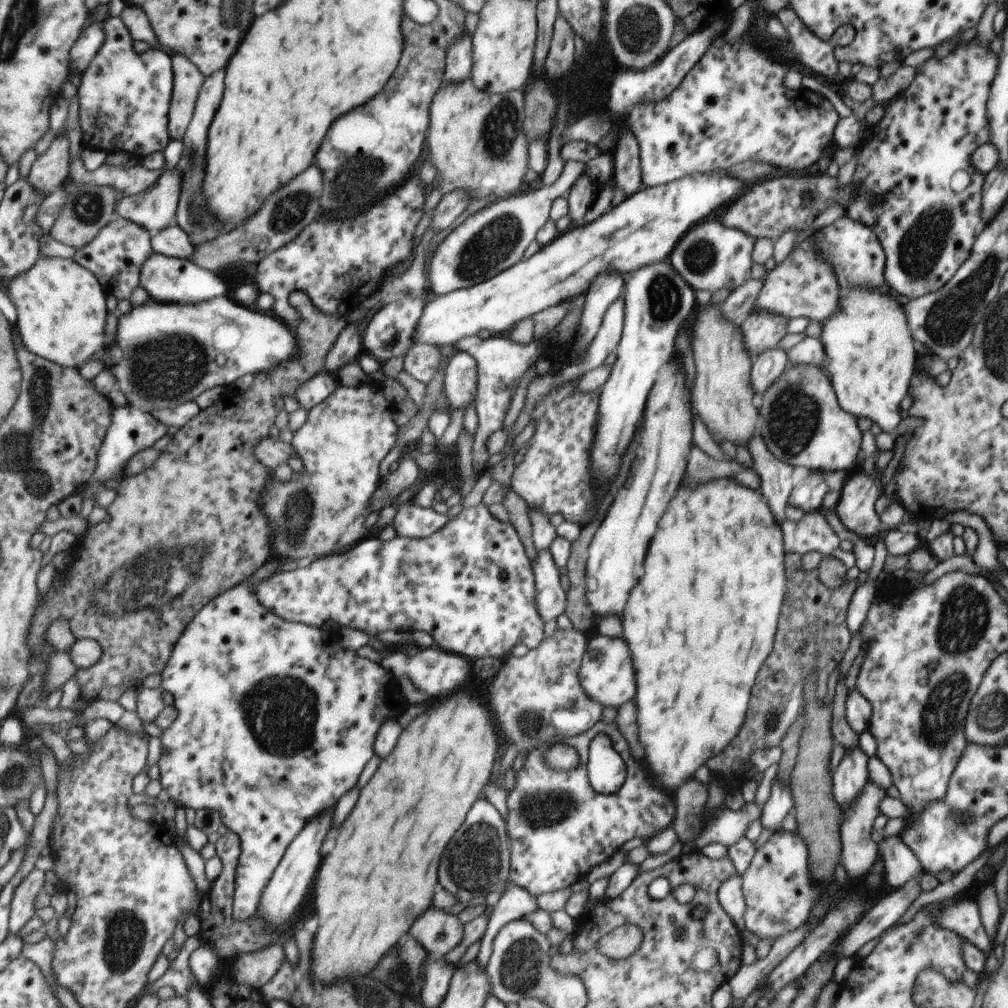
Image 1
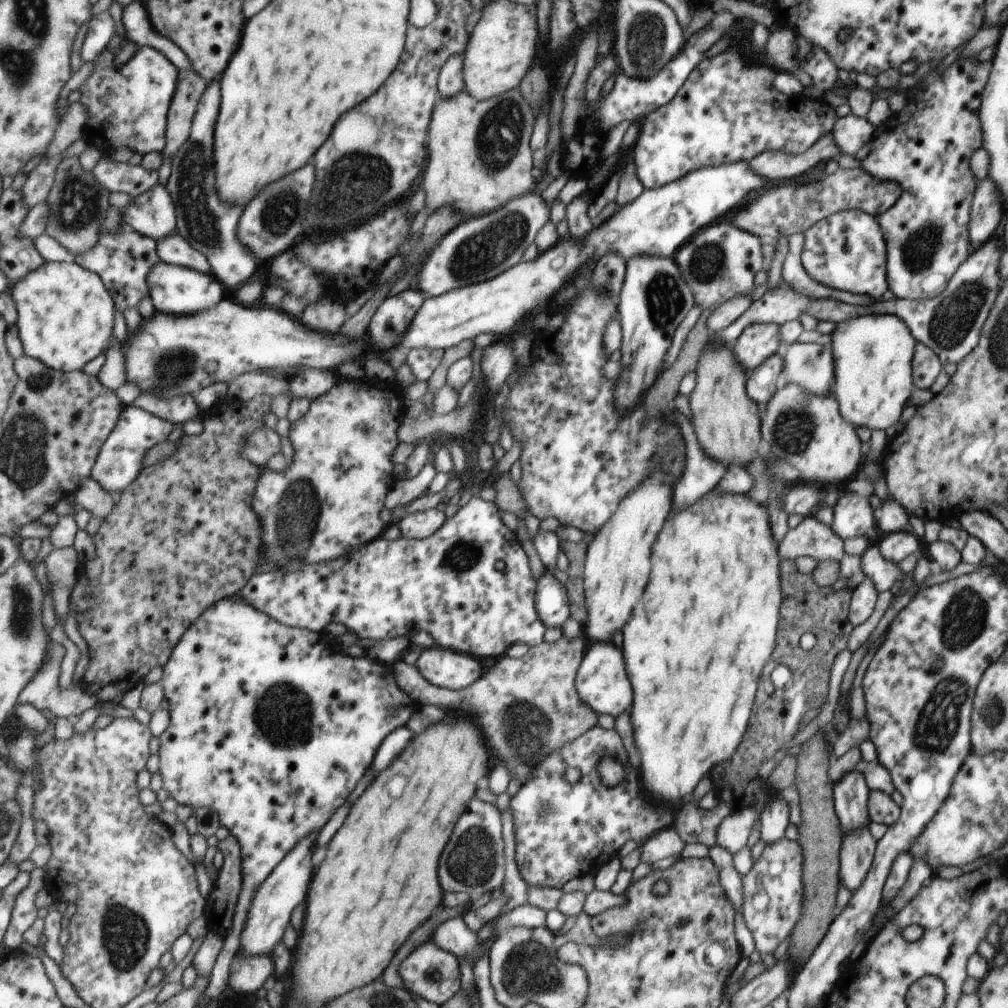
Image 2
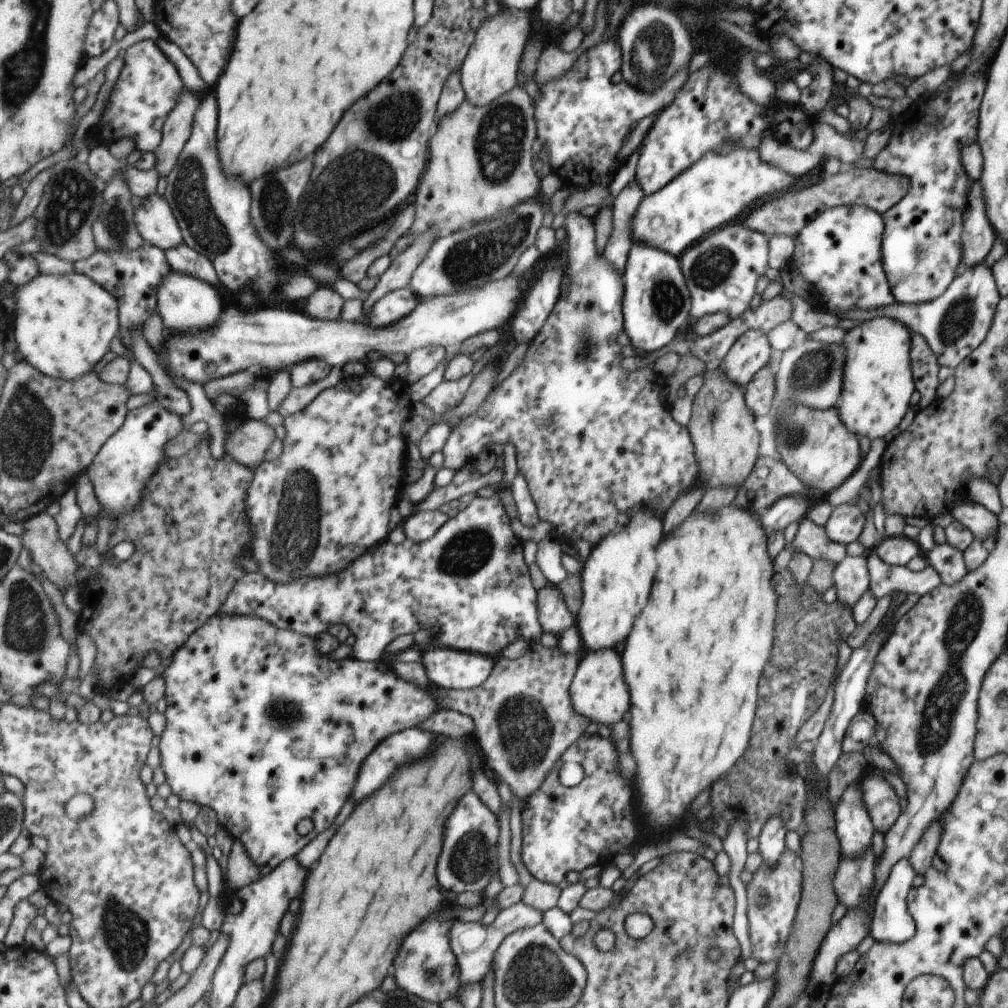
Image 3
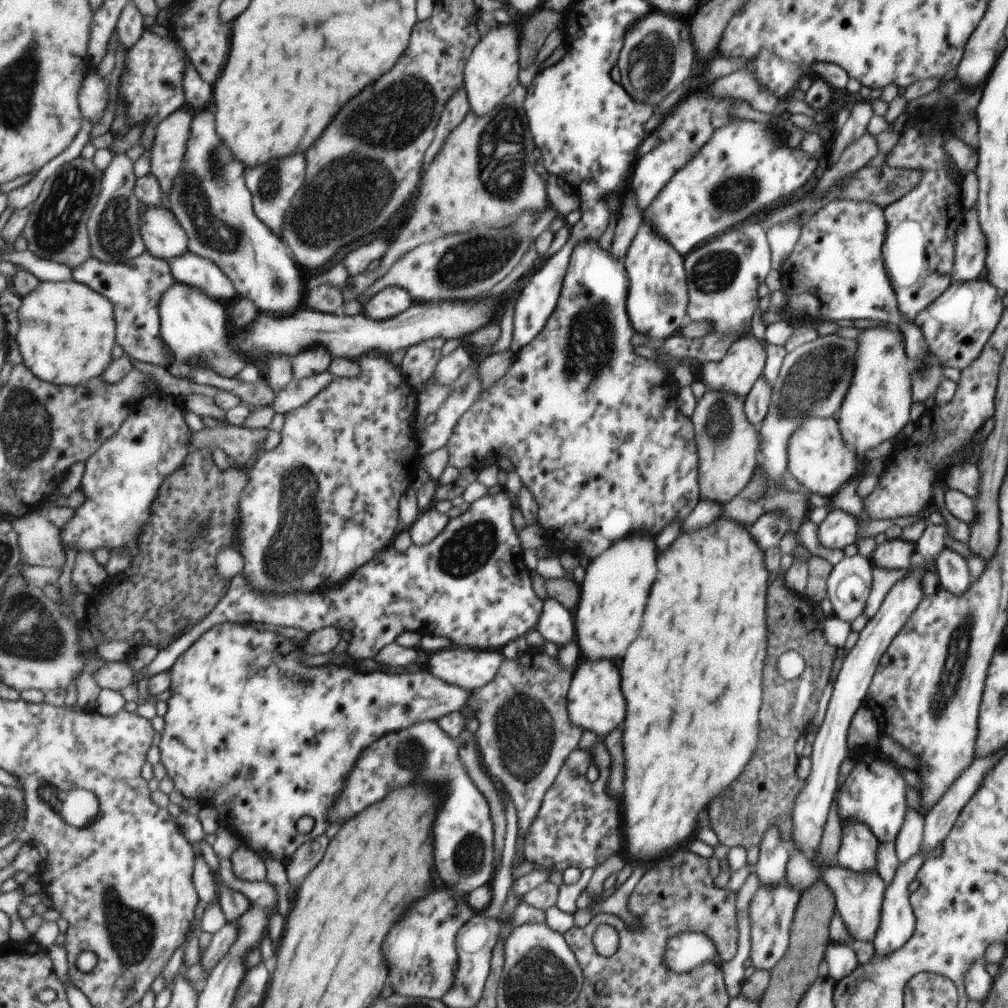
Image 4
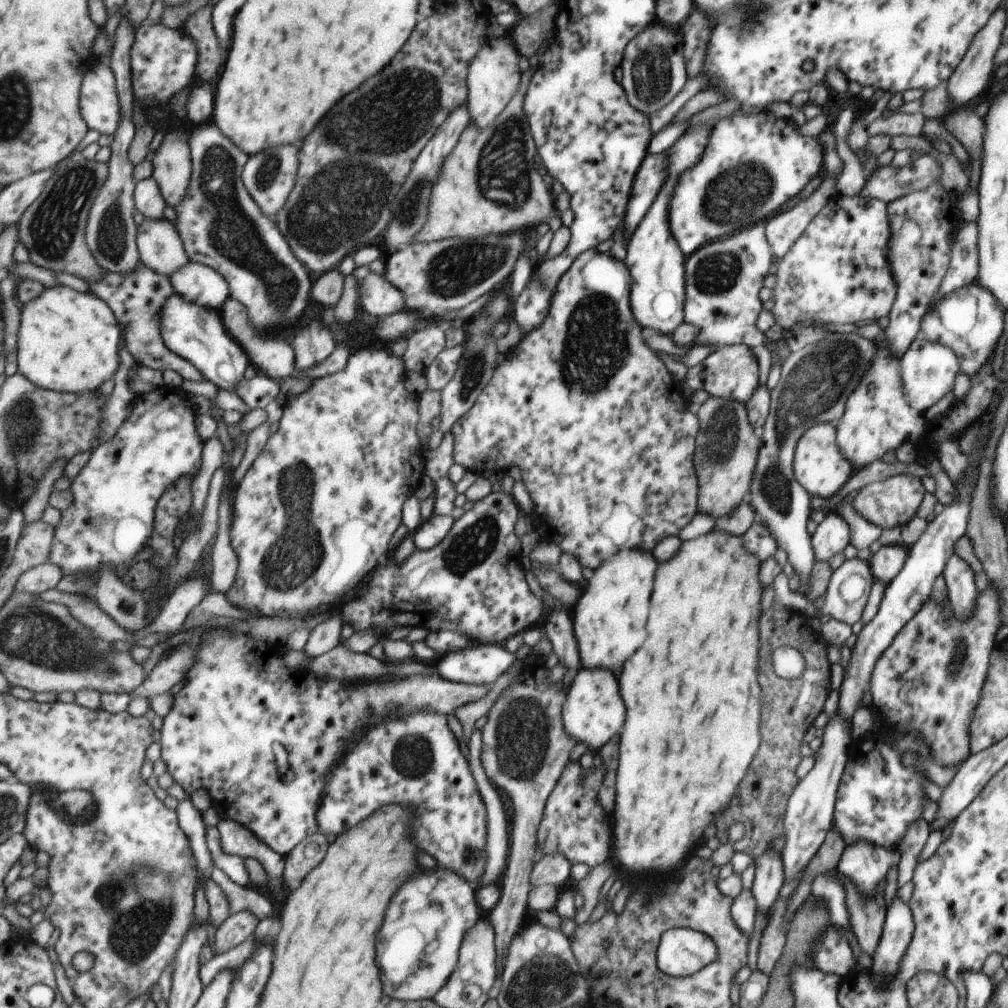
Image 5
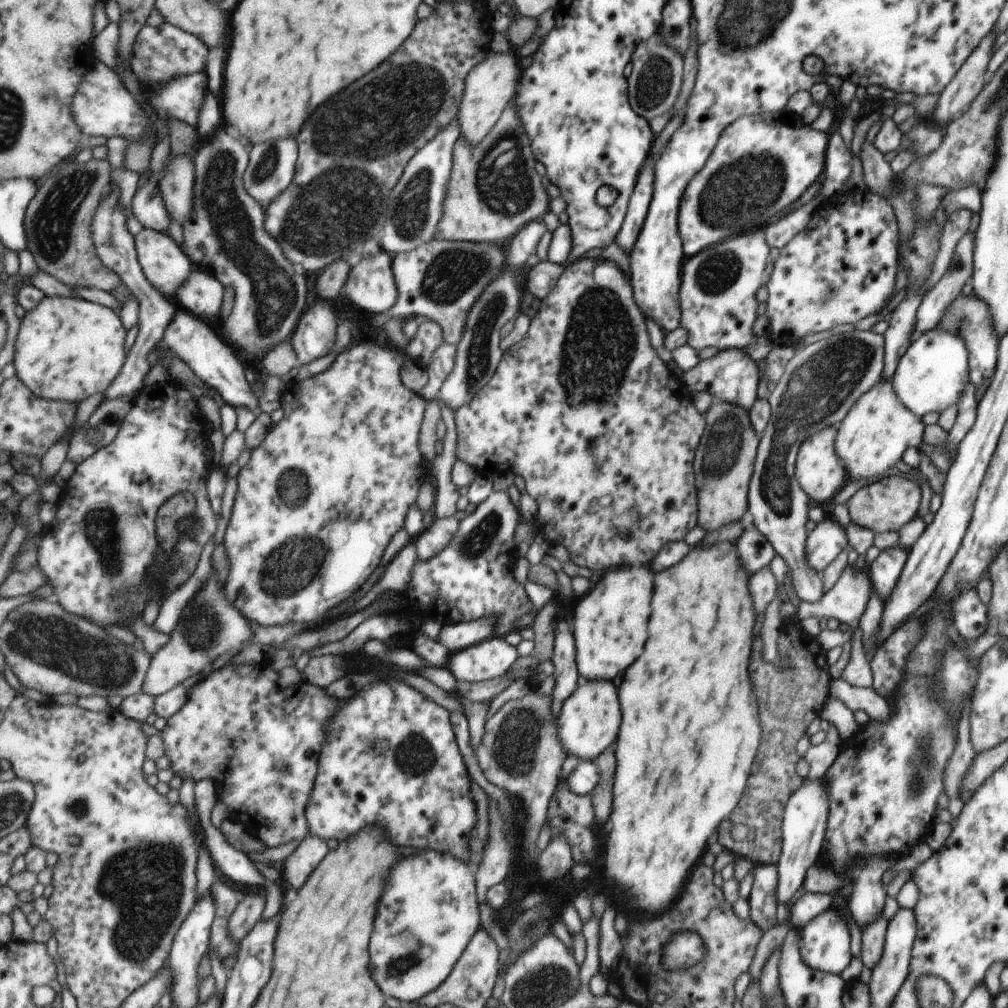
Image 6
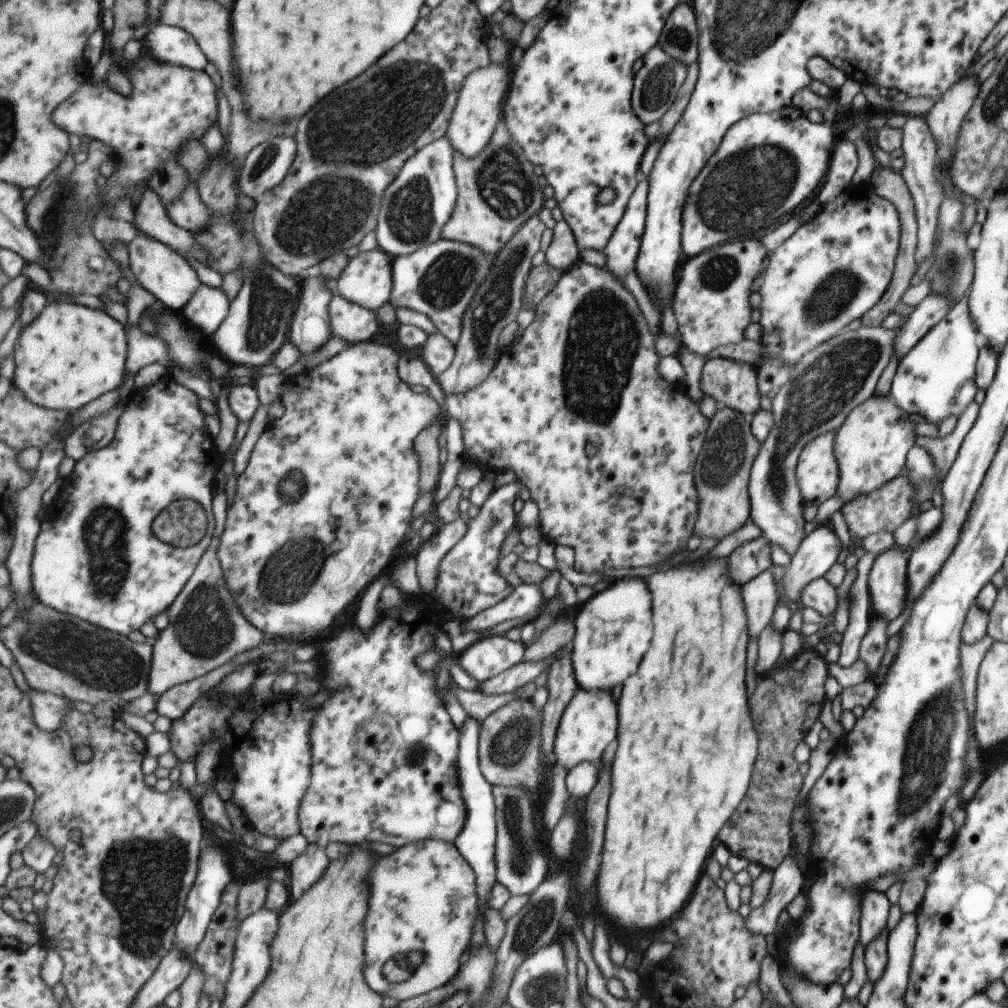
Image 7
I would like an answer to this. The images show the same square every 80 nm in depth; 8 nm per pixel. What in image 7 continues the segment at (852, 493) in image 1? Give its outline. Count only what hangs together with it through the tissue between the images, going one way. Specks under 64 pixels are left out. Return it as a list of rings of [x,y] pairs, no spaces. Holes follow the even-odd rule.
[[[828,522],[817,525],[805,535],[798,550],[791,556],[781,586],[776,586],[776,593],[783,592],[794,602],[799,600],[801,589],[811,580],[821,577],[836,562],[840,546],[840,540]]]

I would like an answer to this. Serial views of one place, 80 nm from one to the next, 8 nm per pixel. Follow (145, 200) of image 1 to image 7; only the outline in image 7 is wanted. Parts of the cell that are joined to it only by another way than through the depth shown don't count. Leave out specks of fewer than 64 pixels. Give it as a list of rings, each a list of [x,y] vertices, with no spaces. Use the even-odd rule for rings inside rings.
[[[139,232],[129,243],[130,265],[138,282],[165,308],[182,315],[184,306],[202,285],[185,257],[162,240]]]

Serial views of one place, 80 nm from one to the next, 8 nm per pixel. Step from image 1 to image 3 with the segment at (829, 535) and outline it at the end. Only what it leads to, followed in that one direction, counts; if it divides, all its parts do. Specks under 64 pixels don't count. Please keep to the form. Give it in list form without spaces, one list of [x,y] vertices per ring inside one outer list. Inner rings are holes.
[[[807,517],[802,518],[798,522],[797,532],[793,536],[793,540],[789,542],[789,546],[785,546],[773,562],[774,567],[786,568],[791,560],[791,554],[801,552],[809,556],[812,560],[829,560],[835,565],[839,563],[845,556],[845,546],[831,542],[822,526],[813,524]]]

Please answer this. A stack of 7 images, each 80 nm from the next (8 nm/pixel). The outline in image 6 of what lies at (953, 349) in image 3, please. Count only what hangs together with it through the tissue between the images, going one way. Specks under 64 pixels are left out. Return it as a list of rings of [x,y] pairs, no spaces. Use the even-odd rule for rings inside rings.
[[[973,294],[957,295],[934,328],[945,329],[947,333],[958,333],[958,336],[965,341],[969,350],[969,380],[975,387],[983,384],[994,373],[1000,336],[995,332],[991,313],[984,300]]]

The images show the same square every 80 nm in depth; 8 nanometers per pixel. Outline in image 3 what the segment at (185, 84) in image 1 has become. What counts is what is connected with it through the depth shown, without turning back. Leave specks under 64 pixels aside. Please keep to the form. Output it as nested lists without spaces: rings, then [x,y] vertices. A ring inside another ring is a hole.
[[[186,87],[177,108],[171,112],[163,126],[163,140],[155,150],[155,156],[157,156],[155,170],[164,178],[173,172],[185,144],[189,142],[199,104],[201,104],[201,96],[187,90]]]

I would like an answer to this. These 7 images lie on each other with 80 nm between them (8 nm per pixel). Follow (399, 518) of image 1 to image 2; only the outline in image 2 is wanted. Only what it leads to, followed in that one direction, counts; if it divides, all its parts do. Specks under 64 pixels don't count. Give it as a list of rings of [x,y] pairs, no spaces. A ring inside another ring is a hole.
[[[436,509],[421,510],[401,519],[397,526],[402,537],[407,540],[421,540],[432,536],[446,520],[443,513]]]

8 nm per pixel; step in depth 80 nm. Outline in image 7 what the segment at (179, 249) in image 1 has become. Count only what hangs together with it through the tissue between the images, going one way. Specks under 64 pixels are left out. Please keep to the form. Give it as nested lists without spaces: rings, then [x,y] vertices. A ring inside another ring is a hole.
[[[202,284],[184,306],[182,317],[191,326],[199,328],[197,334],[209,338],[227,318],[230,302],[222,287],[213,288]]]

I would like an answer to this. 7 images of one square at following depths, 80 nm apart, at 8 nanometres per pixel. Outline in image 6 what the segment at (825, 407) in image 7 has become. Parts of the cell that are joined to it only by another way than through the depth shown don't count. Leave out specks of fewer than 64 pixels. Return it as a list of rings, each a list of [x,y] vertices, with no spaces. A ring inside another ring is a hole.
[[[857,329],[842,335],[831,335],[829,338],[823,338],[795,350],[793,357],[786,363],[775,387],[766,398],[771,414],[761,434],[762,440],[757,447],[754,476],[750,482],[749,514],[751,514],[753,526],[769,541],[775,554],[783,558],[788,572],[791,574],[793,590],[800,601],[815,602],[821,598],[823,590],[820,574],[808,565],[806,559],[806,540],[809,535],[805,533],[805,522],[809,518],[809,508],[807,507],[809,497],[806,492],[802,491],[802,487],[794,476],[798,448],[807,436],[814,434],[815,431],[837,426],[862,392],[869,391],[879,380],[884,364],[883,336]]]

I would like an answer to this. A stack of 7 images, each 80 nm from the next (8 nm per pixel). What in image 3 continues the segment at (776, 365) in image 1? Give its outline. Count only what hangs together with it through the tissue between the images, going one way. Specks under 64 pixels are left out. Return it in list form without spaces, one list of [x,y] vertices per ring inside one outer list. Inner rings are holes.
[[[768,363],[744,386],[745,402],[753,416],[769,414],[775,395],[774,373]]]

